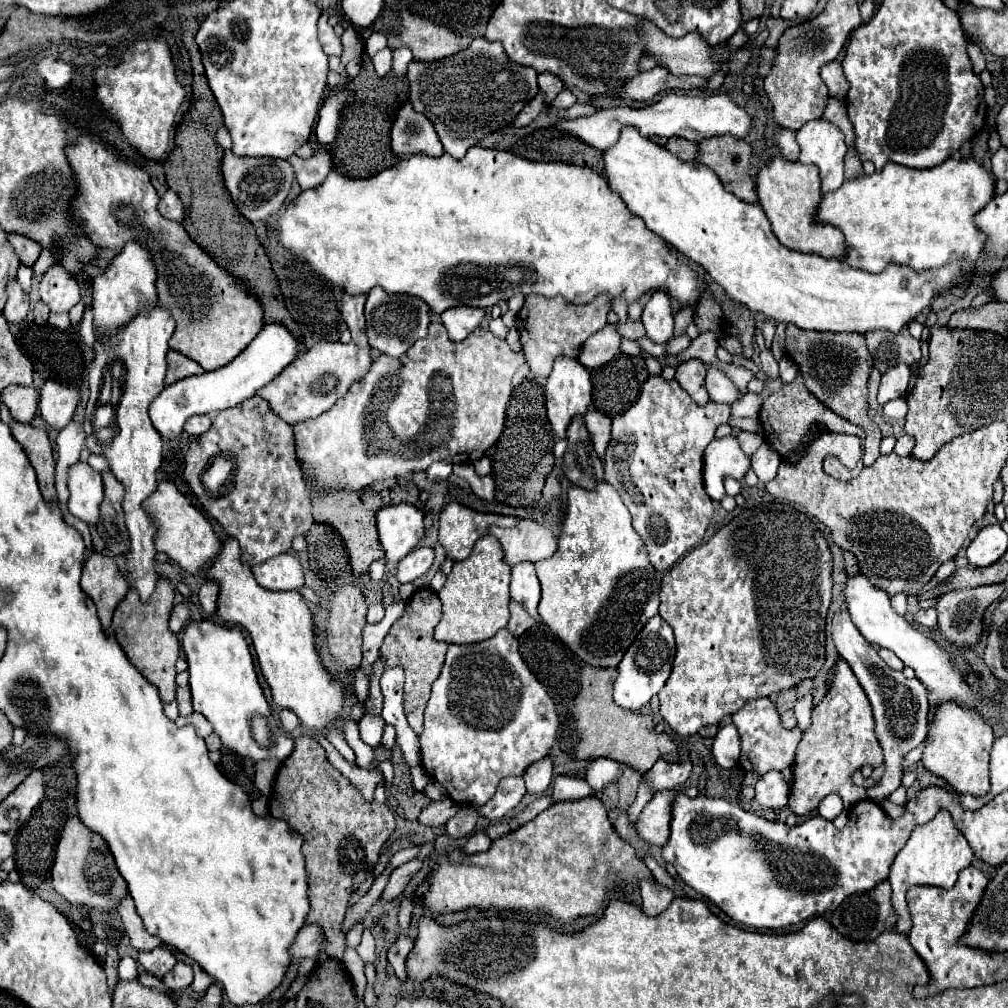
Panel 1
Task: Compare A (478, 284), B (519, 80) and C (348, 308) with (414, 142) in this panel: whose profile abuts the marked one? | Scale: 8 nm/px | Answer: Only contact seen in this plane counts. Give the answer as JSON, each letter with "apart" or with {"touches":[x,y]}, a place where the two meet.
{"A":{"touches":[423,154]},"B":{"touches":[430,123]},"C":"apart"}

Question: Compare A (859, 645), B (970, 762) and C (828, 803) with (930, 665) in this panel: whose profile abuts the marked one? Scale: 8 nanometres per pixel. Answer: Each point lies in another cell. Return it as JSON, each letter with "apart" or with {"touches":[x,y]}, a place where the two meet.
{"A":{"touches":[856,627]},"B":{"touches":[956,703]},"C":"apart"}

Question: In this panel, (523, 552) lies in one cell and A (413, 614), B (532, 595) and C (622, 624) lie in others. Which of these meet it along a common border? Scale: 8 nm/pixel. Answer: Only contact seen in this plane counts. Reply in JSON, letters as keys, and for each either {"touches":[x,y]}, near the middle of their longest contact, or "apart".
{"A":"apart","B":{"touches":[523,561]},"C":{"touches":[552,554]}}

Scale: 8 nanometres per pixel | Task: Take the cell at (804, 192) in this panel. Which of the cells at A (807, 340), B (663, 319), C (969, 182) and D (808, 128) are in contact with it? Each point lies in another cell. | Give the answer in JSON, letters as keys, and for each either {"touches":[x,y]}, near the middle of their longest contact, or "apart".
{"A":"apart","B":"apart","C":{"touches":[832,225]},"D":{"touches":[818,171]}}

